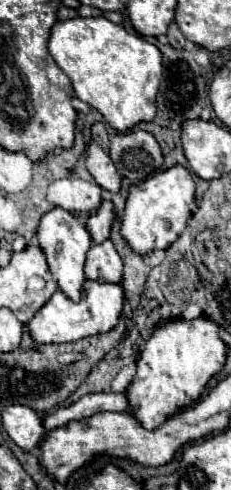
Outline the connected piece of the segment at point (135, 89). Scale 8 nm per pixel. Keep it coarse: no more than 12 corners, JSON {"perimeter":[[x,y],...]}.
{"perimeter":[[102,16],[48,50],[114,130],[156,116],[162,54]]}

